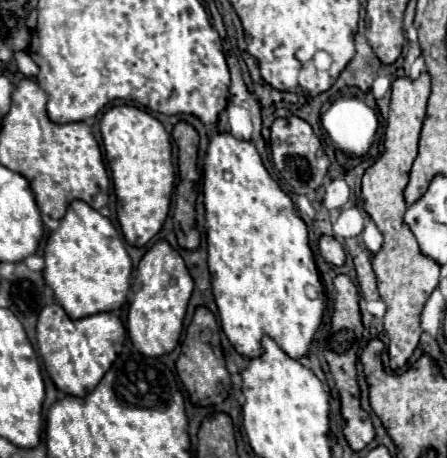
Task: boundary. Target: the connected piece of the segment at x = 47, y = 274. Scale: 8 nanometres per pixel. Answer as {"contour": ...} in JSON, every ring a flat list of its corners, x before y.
{"contour":[[82,201,70,203,60,227,48,237,44,261,44,281,70,319,118,311,126,303,132,273,130,255,126,253,116,227,90,205]]}

